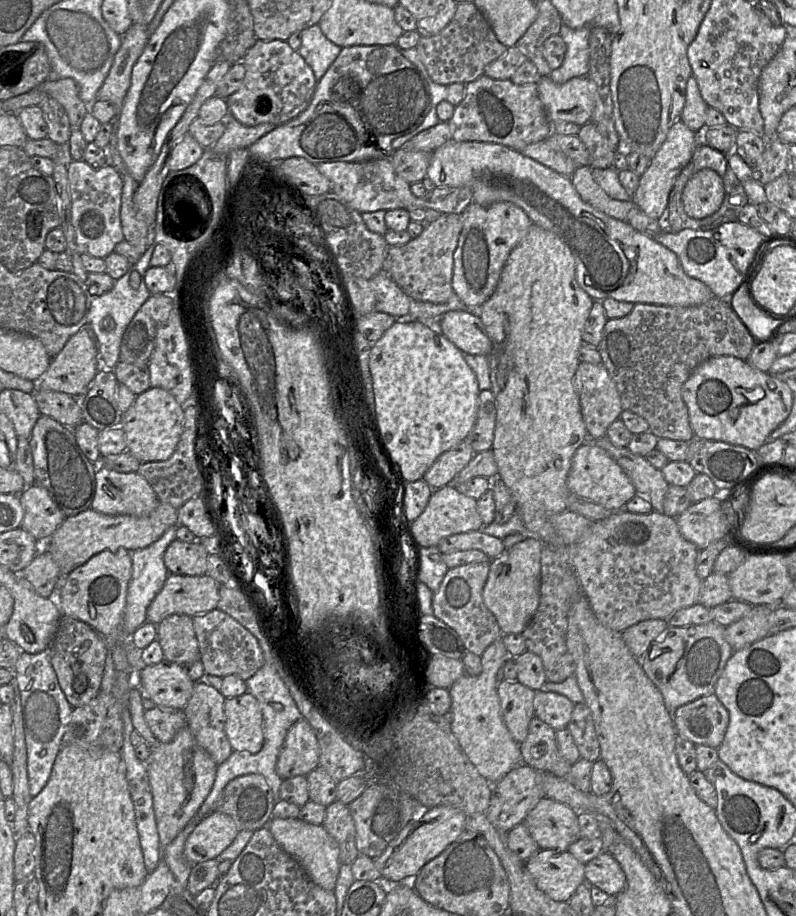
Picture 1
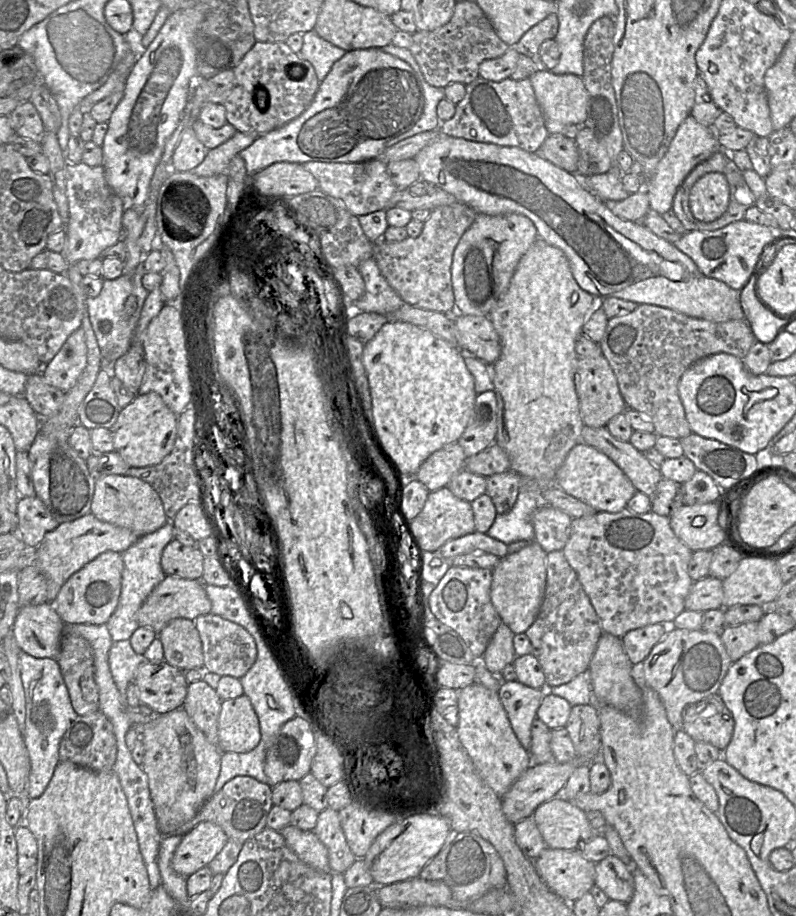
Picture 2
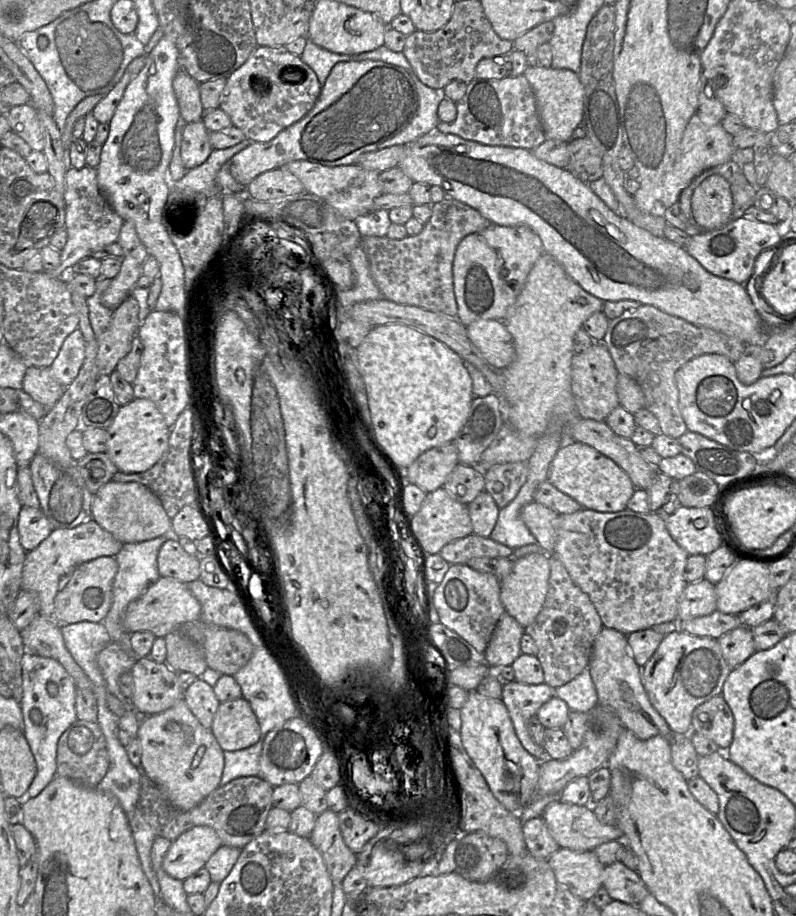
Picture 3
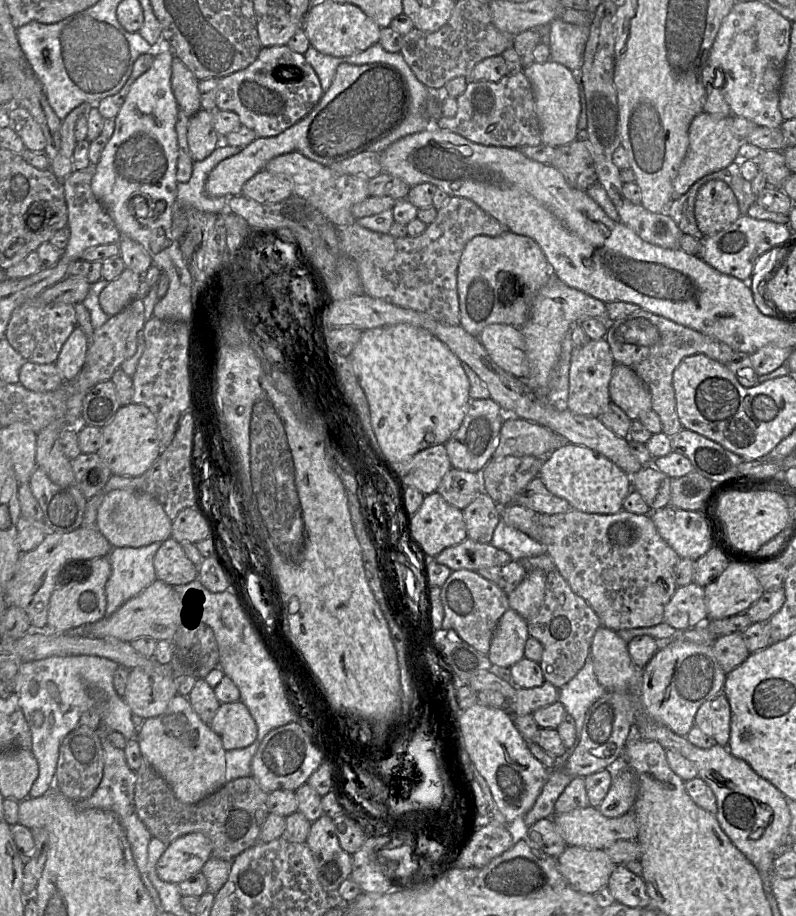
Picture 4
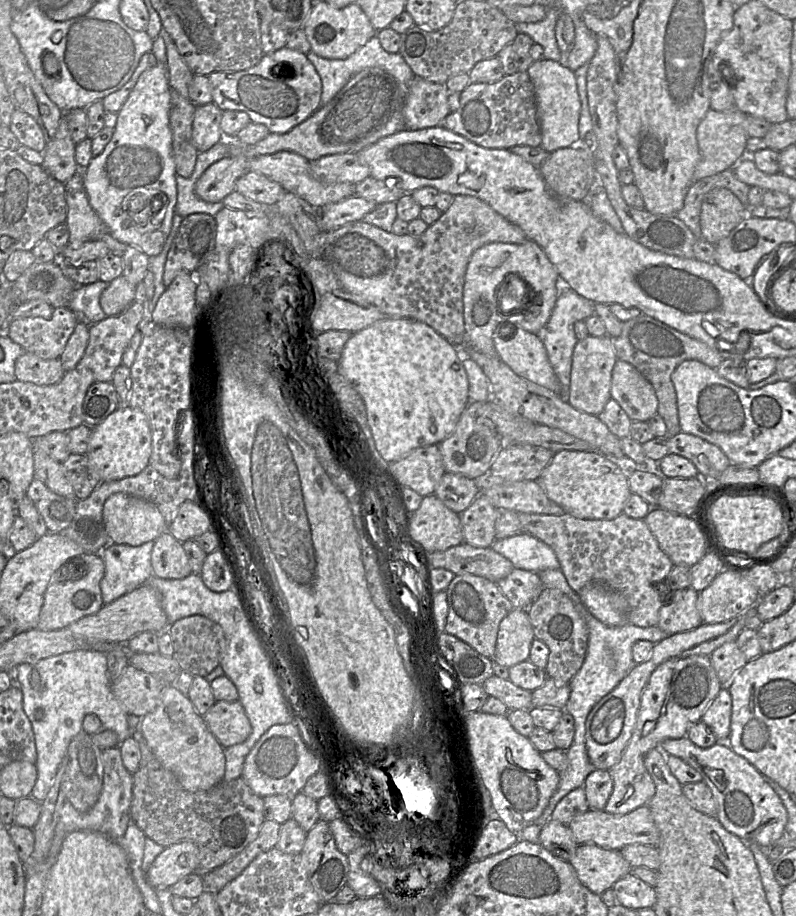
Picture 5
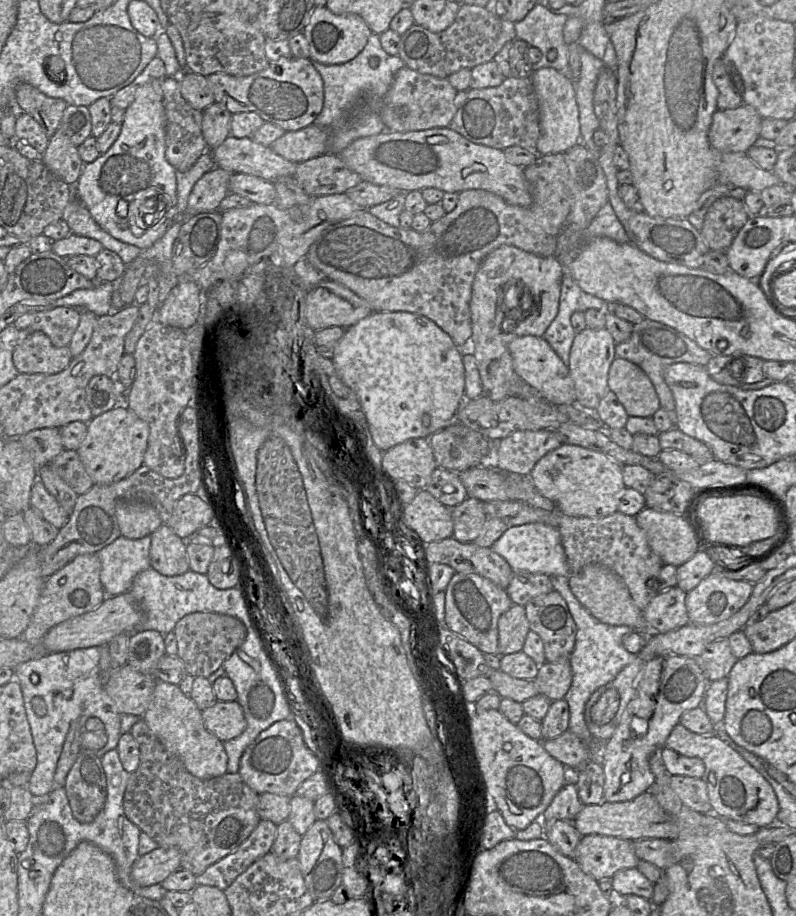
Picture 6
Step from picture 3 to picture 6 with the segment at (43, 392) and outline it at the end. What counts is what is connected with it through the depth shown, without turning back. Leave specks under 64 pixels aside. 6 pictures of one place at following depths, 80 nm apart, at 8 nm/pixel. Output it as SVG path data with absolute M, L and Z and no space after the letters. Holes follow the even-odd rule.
M41 331L31 333L13 351L13 363L19 374L57 374L72 359L68 346L55 347Z

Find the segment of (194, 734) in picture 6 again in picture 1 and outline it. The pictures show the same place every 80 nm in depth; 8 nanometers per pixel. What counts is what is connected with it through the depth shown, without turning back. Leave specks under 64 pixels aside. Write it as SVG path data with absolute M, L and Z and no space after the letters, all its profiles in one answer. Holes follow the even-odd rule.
M187 726L182 728L171 742L157 743L150 748L151 754L146 767L160 845L164 849L196 817L213 787L218 765L198 745Z

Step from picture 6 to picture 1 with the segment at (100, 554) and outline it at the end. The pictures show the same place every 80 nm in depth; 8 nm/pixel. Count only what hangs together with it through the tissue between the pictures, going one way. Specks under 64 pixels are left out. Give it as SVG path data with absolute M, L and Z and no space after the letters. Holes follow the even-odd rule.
M179 525L169 527L164 534L151 545L131 552L132 558L132 575L129 583L126 607L122 618L122 631L127 634L133 634L136 629L141 627L146 620L146 611L163 587L169 571L164 564L164 552L166 551L169 544L177 539L176 530Z

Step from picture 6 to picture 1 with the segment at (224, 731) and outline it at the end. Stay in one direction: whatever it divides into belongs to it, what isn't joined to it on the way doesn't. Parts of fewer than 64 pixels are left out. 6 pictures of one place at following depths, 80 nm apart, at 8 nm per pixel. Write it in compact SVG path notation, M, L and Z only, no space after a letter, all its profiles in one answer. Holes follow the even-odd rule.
M249 692L226 698L225 732L236 752L258 753L263 747L263 716L257 699Z

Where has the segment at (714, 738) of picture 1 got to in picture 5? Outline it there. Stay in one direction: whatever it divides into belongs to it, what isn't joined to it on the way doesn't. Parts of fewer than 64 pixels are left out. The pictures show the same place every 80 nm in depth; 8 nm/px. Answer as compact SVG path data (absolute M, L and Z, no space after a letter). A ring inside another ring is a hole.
M723 686L701 718L701 721L713 731L717 741L725 742L730 734L731 712L731 695L728 687Z

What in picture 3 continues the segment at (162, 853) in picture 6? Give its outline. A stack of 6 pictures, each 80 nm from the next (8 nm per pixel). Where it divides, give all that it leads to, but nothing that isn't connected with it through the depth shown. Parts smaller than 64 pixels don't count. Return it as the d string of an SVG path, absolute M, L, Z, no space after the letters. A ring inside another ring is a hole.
M195 826L171 843L162 867L169 876L184 881L203 868L221 846L222 841L213 828Z

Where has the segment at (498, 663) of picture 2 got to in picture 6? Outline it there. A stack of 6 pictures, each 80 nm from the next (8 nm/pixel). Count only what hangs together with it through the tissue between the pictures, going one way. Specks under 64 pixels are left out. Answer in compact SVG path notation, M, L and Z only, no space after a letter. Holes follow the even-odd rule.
M512 605L498 621L499 655L505 656L523 651L529 631L525 608Z

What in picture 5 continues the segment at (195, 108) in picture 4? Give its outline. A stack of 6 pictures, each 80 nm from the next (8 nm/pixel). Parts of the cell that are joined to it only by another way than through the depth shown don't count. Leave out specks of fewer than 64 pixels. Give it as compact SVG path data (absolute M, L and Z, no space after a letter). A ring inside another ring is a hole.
M162 28L159 35L163 38L166 46L166 68L170 87L171 89L176 90L181 96L188 98L189 88L194 73L192 73L190 68L182 59L173 39L168 32Z

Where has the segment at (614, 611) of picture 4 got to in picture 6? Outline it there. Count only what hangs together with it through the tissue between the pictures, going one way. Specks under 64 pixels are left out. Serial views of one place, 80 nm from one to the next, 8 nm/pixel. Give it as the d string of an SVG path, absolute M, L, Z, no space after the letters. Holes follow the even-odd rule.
M517 501L484 502L488 518L501 520L508 528L529 523L543 523L555 527L561 536L570 574L576 574L589 564L606 567L618 575L626 584L631 598L638 609L643 611L657 593L657 578L665 565L655 554L645 533L639 528L635 517L615 512L603 518L567 516L557 509L545 511Z

